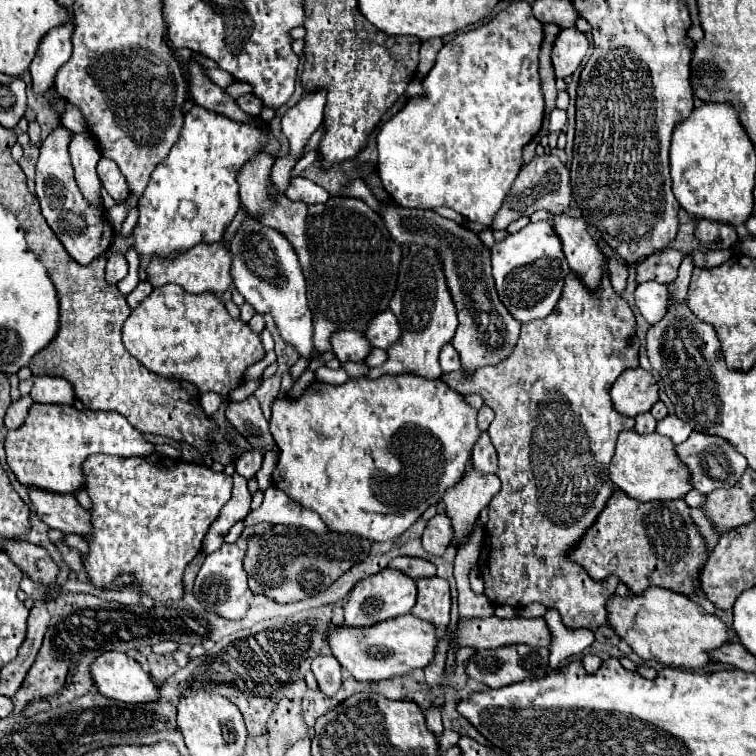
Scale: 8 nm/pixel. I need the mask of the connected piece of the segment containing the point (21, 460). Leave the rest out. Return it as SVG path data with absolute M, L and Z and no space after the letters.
M33 403L25 423L7 433L7 463L21 485L35 485L55 493L75 493L83 487L81 463L93 453L107 455L141 455L153 451L153 445L133 429L117 411L75 409L73 405L41 405Z

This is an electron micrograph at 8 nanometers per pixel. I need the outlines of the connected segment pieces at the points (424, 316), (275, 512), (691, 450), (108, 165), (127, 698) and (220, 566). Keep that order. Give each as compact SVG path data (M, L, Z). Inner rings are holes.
M415 247L403 249L397 289L391 297L389 307L399 319L403 335L401 335L401 341L391 345L391 349L387 351L389 355L387 363L383 363L381 367L369 369L367 377L377 379L381 375L407 373L407 375L419 375L425 379L439 379L439 375L443 373L439 367L439 351L455 335L457 313L445 285L441 263L435 259L435 253L431 249L415 249Z
M269 487L265 491L263 505L245 517L245 525L251 527L253 523L285 523L309 529L311 533L327 533L327 525L319 519L317 513L311 513L309 509L303 509L295 501L291 501L287 495L283 495L277 487Z
M693 431L687 441L677 445L675 451L677 451L679 459L689 467L689 471L693 475L693 479L691 479L693 487L705 495L715 489L731 489L731 485L735 485L735 481L739 481L739 477L747 469L747 459L733 445L727 445L727 441L723 441L721 437L715 437L715 435L705 435L705 433Z
M101 157L101 159L99 159L99 165L97 165L97 173L99 173L103 185L107 187L107 193L109 193L113 199L115 199L115 197L121 199L119 203L123 203L123 201L125 201L123 197L127 197L127 185L125 185L125 177L123 177L123 173L119 171L119 167L115 165L115 161Z
M107 651L91 663L91 679L99 693L125 703L149 703L159 699L157 685L141 665L121 651Z
M243 539L231 545L225 543L221 549L207 555L193 585L193 595L203 605L203 609L207 609L209 613L219 613L219 617L227 617L229 621L239 621L247 615L249 601L255 595L247 585L247 571L243 569L243 557L245 557Z

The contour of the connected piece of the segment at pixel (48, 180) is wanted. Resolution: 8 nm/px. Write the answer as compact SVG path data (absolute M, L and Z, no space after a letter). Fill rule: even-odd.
M59 125L55 127L45 141L41 141L41 155L37 161L37 199L41 203L43 217L47 219L49 227L55 231L57 239L63 243L67 253L79 263L89 265L95 257L105 253L113 241L111 227L107 227L107 217L101 211L95 211L81 195L75 177L73 167L69 159L69 141L73 137L73 131L67 131L67 127Z

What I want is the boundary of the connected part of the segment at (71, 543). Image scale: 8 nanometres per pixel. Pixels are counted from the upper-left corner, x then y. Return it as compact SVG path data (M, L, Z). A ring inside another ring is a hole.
M76 534L64 535L63 542L69 547L76 548L81 553L83 559L87 557L88 545L80 536Z

